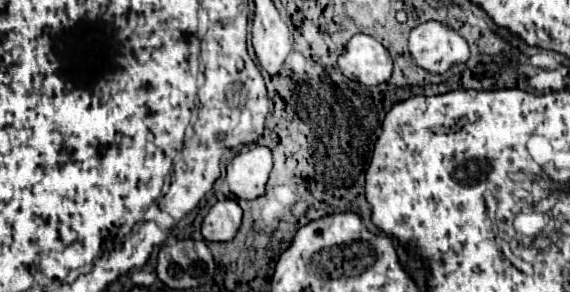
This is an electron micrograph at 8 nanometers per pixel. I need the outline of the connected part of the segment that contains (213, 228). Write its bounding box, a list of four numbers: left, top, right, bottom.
[201,199,241,241]

